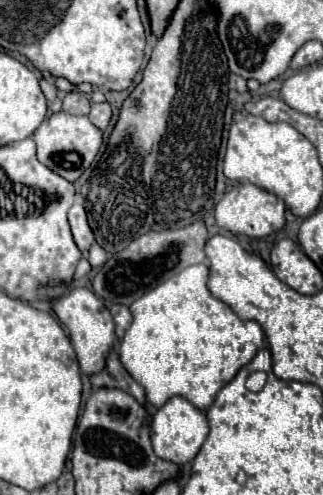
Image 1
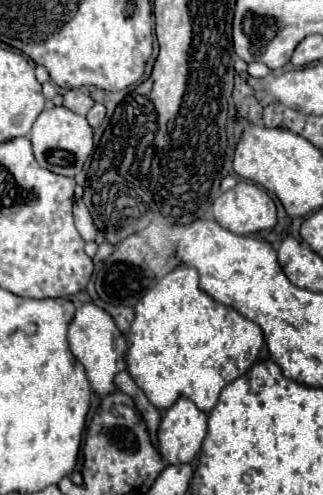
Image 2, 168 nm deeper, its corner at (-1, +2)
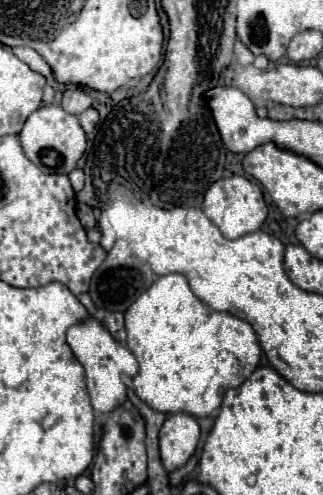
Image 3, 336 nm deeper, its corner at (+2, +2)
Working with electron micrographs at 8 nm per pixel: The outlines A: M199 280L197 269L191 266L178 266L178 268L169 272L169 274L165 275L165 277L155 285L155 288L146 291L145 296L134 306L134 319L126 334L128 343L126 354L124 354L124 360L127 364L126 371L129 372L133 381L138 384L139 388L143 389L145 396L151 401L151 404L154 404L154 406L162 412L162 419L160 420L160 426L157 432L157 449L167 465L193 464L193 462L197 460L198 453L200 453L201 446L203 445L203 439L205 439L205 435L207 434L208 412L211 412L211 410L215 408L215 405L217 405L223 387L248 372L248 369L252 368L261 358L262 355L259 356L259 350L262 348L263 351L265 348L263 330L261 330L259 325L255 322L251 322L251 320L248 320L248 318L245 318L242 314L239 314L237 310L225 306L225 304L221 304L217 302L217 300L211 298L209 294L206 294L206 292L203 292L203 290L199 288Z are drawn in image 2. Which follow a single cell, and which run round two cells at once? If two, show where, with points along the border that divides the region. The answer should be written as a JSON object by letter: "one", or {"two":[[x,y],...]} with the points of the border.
{"A":{"two":[[162,412],[180,396],[186,396],[202,411],[207,413]]}}

